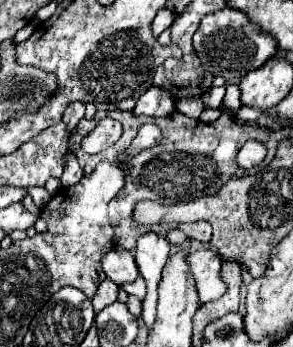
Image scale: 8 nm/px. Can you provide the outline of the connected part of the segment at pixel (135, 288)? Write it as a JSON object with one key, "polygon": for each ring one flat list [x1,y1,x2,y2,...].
{"polygon":[[139,277,139,279,135,279,135,283,123,283,121,285,121,289,125,291,125,293,129,293,129,295,137,295,139,299,143,299,145,297,145,291,147,291,147,287,145,287,145,281]]}

